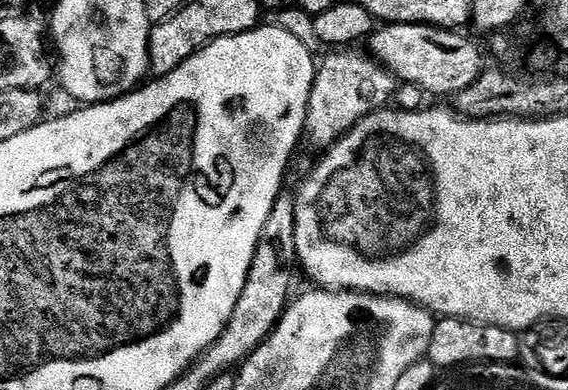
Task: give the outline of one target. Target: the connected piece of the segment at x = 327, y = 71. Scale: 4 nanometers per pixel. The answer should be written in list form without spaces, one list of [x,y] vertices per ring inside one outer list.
[[[337,50],[329,54],[325,61],[317,64],[303,137],[304,143],[309,143],[317,154],[324,153],[325,149],[354,128],[363,117],[380,112],[394,99],[399,87],[395,77],[377,63],[372,55],[357,51],[361,50]]]

